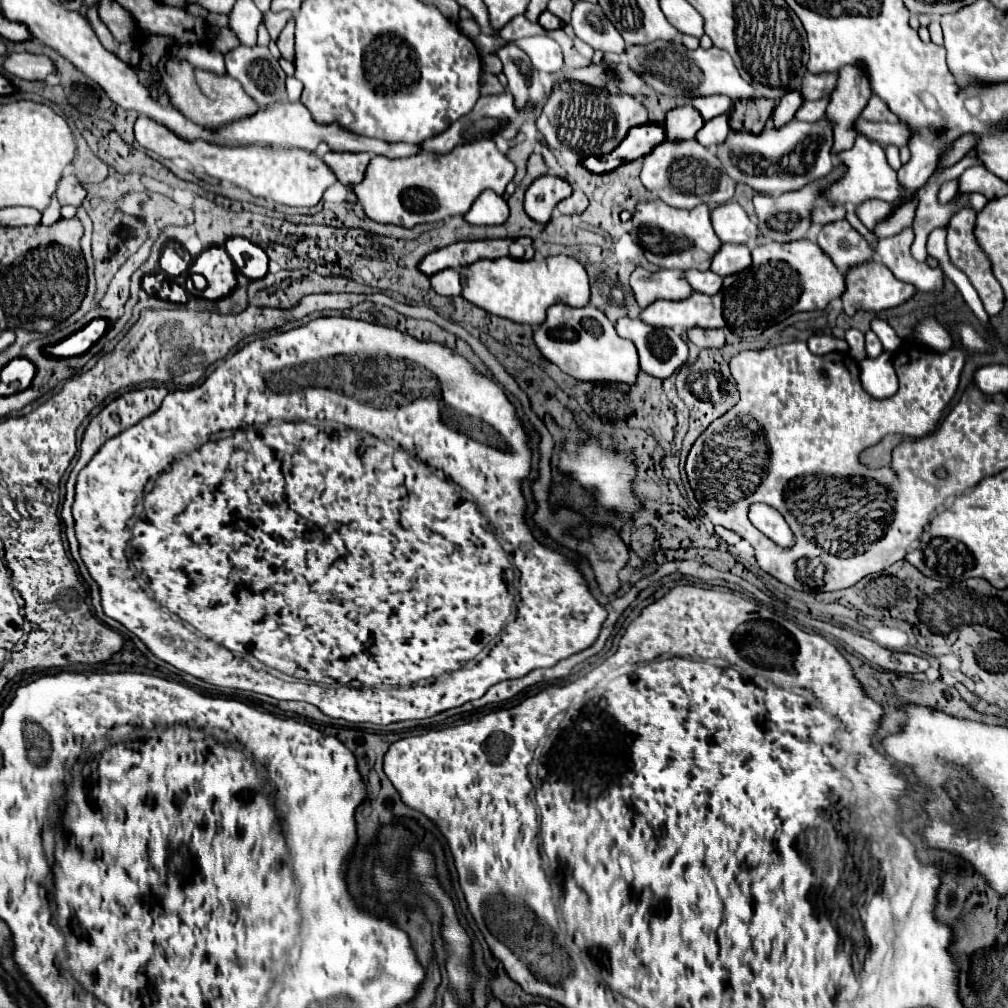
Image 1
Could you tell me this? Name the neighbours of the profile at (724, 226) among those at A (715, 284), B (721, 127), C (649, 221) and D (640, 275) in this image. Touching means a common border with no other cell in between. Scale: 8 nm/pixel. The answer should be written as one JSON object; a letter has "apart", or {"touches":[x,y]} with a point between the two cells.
{"A":"apart","B":"apart","C":{"touches":[716,235]},"D":"apart"}

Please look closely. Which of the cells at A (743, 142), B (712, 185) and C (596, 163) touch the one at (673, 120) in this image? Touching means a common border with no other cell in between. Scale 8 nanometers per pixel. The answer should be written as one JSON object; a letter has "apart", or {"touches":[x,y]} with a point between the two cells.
{"A":"apart","B":{"touches":[679,141]},"C":{"touches":[663,132]}}

